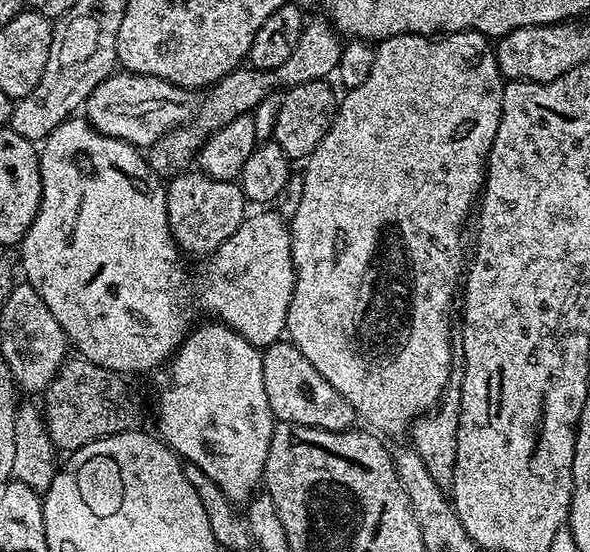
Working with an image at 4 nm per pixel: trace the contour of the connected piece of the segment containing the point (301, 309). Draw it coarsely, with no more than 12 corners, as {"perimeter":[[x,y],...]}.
{"perimeter":[[395,35],[306,160],[287,338],[381,436],[444,396],[506,82]]}

